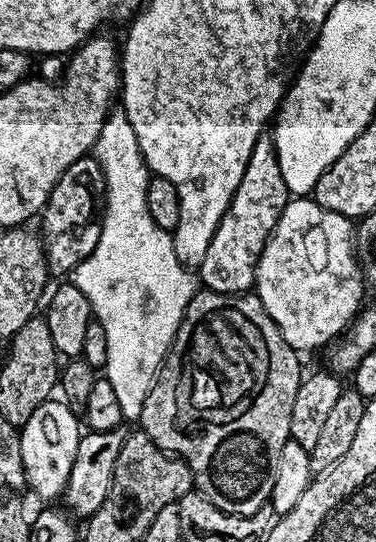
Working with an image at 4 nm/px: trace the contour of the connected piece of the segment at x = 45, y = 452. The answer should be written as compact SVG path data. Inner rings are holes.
M62 399L41 403L41 407L33 411L29 423L22 425L18 434L26 488L31 488L43 503L54 502L51 501L54 497L55 500L62 498L69 471L73 471L73 459L77 455L77 443L81 436L81 421L76 410Z

